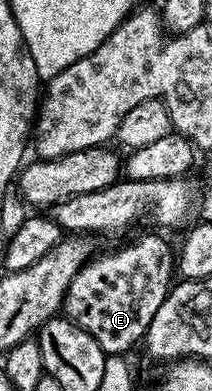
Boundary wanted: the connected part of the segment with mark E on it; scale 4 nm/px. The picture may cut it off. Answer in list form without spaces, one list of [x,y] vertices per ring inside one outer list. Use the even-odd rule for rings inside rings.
[[[146,234],[143,238],[138,238],[135,242],[130,242],[127,246],[122,246],[119,250],[110,250],[107,254],[99,253],[90,259],[80,272],[72,280],[72,284],[66,293],[64,303],[65,317],[84,328],[96,344],[108,356],[122,356],[134,345],[141,343],[146,337],[148,328],[152,324],[152,316],[160,312],[160,304],[164,304],[167,294],[172,289],[170,277],[176,274],[176,250],[169,246],[158,234]]]

